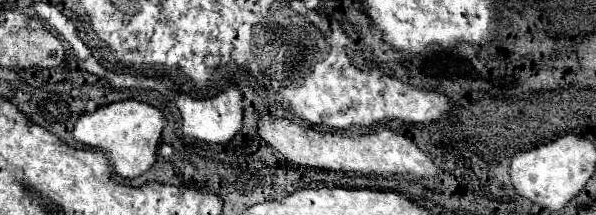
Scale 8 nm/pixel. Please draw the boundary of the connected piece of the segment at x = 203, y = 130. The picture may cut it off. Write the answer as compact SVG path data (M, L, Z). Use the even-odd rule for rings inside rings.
M230 82L220 94L216 94L212 98L180 96L176 106L182 114L182 132L196 140L202 140L208 144L226 144L242 128L242 108L244 108L242 92L234 82Z

